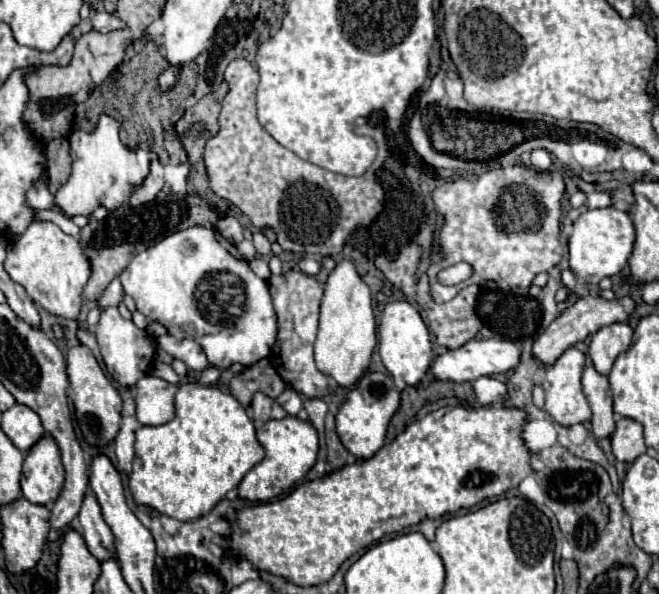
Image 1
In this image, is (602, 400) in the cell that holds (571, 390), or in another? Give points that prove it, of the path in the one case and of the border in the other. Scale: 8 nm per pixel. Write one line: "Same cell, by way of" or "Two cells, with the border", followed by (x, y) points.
Two cells, with the border (588, 363), (585, 365), (582, 374), (581, 385), (584, 396), (587, 398), (588, 404), (590, 405), (591, 421)

